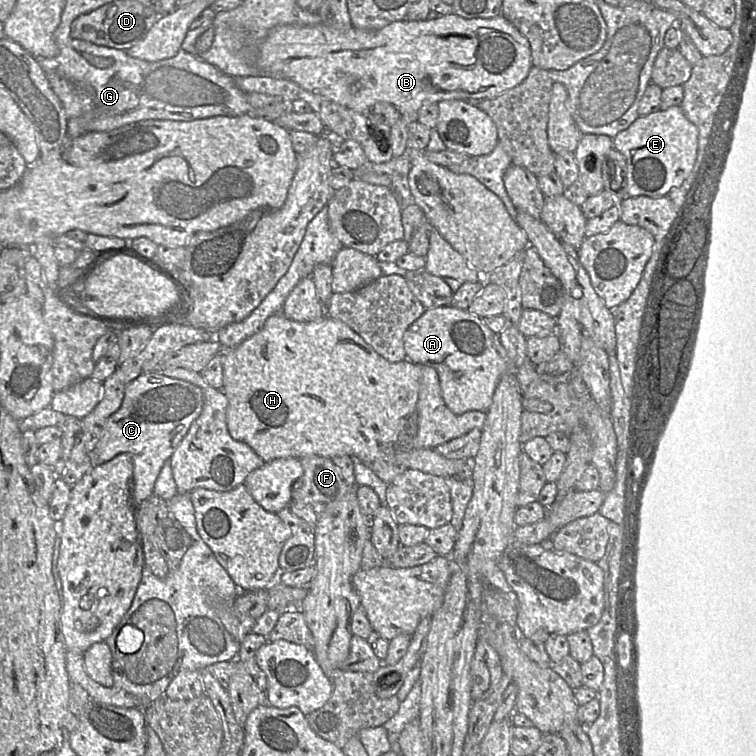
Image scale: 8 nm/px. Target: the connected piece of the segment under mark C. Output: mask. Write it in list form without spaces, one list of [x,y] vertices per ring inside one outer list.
[[[160,372],[141,375],[126,387],[120,408],[107,419],[102,436],[89,458],[93,466],[98,466],[121,453],[131,455],[136,514],[138,506],[153,495],[163,465],[201,415],[203,407],[204,395],[201,388]]]

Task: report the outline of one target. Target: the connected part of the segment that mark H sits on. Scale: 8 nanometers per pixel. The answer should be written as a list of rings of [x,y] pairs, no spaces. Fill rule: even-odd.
[[[281,312],[271,316],[267,319],[264,326],[260,331],[254,334],[252,337],[248,338],[240,345],[231,350],[225,350],[225,363],[224,363],[224,386],[222,391],[225,393],[228,399],[228,409],[227,409],[227,428],[231,437],[240,442],[244,442],[249,445],[263,460],[265,463],[271,462],[279,458],[303,458],[305,456],[316,455],[327,458],[334,458],[338,456],[351,456],[355,461],[361,461],[363,463],[370,463],[375,460],[385,460],[392,463],[395,455],[398,452],[411,452],[411,444],[417,433],[417,403],[419,399],[419,390],[422,379],[422,369],[421,365],[415,364],[409,360],[403,360],[399,362],[389,362],[381,355],[379,355],[369,344],[367,344],[364,339],[353,331],[348,325],[340,320],[332,319],[328,316],[324,316],[322,319],[313,322],[297,322],[286,318]]]

